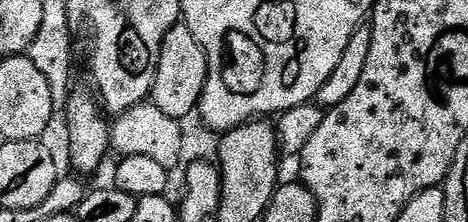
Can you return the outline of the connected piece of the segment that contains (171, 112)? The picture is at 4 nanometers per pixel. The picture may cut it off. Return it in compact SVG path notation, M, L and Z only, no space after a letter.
M184 22L172 26L168 34L164 34L164 42L160 46L160 58L156 66L156 78L152 82L152 90L148 97L149 103L155 104L168 118L179 122L185 121L185 116L194 116L202 91L208 78L208 62L200 42L196 42L196 34L188 30Z

